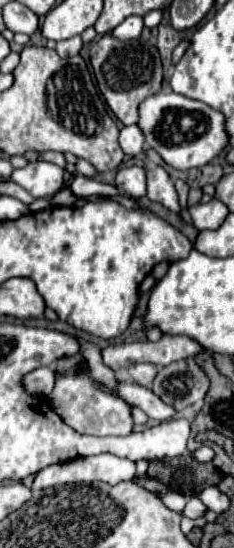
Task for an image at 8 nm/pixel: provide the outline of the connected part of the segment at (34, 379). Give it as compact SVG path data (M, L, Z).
M38 367L38 369L30 371L30 375L26 375L26 379L22 379L22 387L26 387L26 391L30 391L30 395L38 395L38 397L50 395L50 391L54 389L54 369Z

